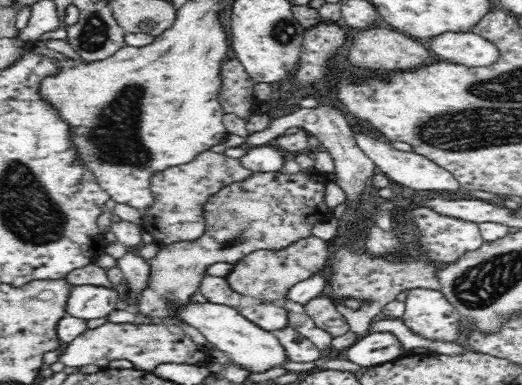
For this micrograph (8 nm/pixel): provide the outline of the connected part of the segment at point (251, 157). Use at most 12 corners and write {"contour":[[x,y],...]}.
{"contour":[[269,143],[238,158],[252,172],[279,171],[291,154]]}

